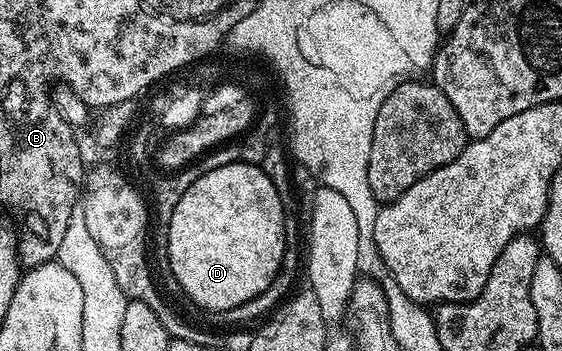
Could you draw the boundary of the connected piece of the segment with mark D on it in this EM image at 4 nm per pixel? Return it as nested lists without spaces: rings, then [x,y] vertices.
[[[235,161],[226,167],[206,171],[186,188],[186,195],[178,199],[170,215],[166,230],[168,236],[168,265],[180,289],[200,309],[209,309],[216,315],[237,309],[250,299],[262,295],[280,274],[284,263],[284,208],[274,183],[264,174],[260,165]]]

